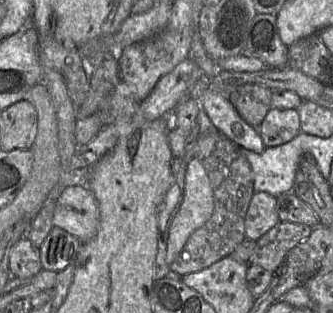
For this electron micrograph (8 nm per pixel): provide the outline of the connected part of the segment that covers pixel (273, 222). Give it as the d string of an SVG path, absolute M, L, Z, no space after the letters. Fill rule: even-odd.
M256 192L245 216L245 238L259 240L280 222L277 199L268 192Z

